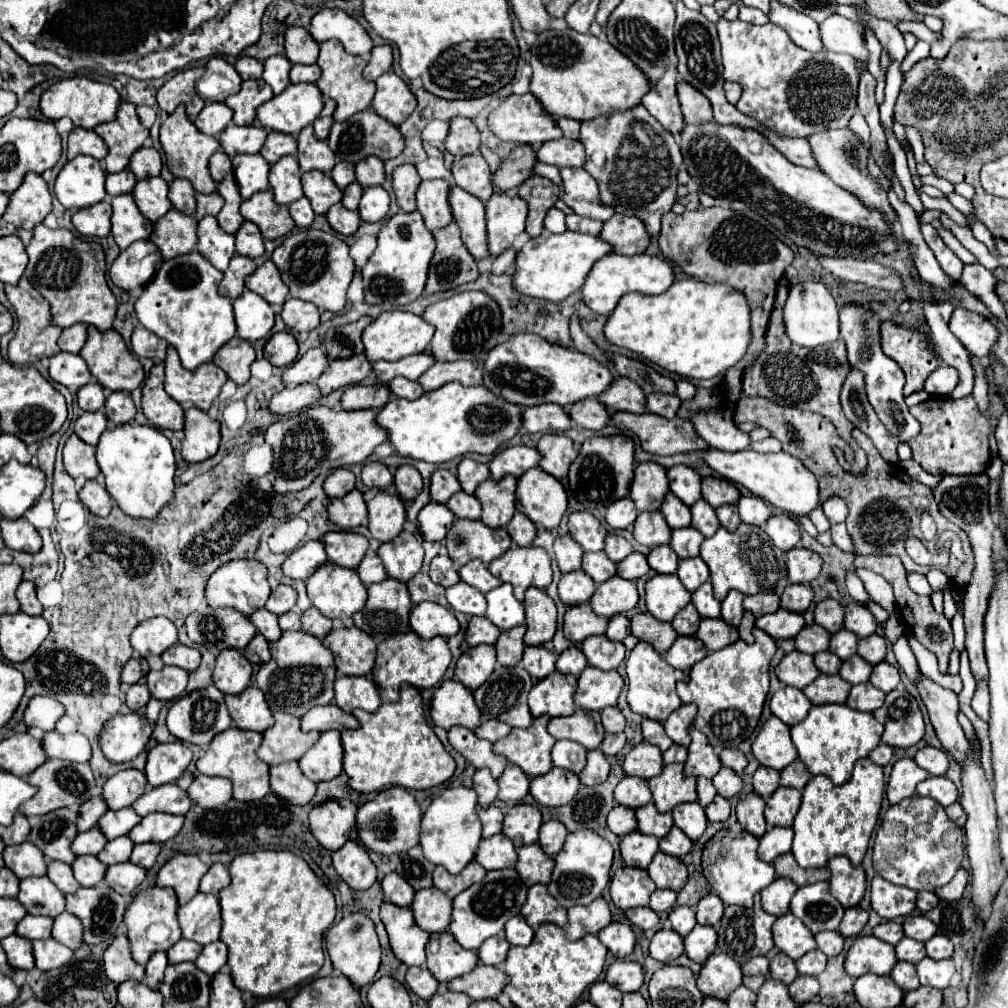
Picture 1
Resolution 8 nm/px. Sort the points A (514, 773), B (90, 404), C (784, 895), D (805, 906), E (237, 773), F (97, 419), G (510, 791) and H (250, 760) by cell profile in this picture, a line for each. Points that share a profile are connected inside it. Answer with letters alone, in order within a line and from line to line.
A G
B
C
D
E H
F

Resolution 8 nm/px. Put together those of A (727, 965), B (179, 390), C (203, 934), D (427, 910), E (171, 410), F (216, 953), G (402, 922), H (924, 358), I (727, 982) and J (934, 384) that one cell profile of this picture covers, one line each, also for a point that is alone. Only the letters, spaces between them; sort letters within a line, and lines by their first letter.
A I
B
C
D
E
F
G
H
J

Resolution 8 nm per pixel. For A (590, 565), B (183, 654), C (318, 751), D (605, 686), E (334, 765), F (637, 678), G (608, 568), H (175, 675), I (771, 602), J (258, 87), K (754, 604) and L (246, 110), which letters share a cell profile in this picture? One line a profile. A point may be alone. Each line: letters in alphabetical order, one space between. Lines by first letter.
A G
B
C E
D
F
H
I K
J L

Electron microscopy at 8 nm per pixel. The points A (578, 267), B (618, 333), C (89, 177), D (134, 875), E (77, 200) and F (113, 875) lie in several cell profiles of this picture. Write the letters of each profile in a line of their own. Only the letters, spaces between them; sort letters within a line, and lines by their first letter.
A
B
C E
D F

